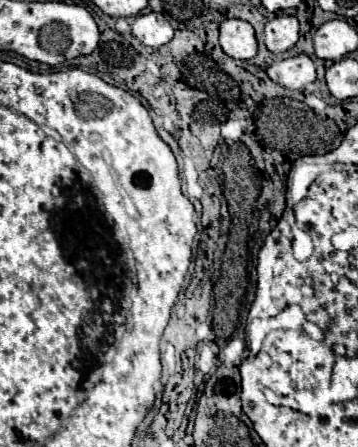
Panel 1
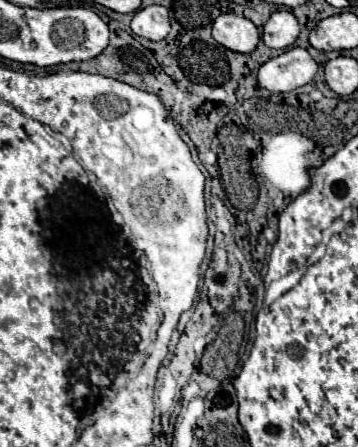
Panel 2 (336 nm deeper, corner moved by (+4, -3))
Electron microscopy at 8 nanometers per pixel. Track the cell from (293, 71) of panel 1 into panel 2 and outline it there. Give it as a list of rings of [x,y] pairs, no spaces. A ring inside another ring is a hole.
[[[292,47],[282,55],[266,61],[258,69],[258,83],[260,87],[274,93],[294,91],[310,83],[316,71],[318,71],[318,65],[310,57],[310,53],[302,47]]]

